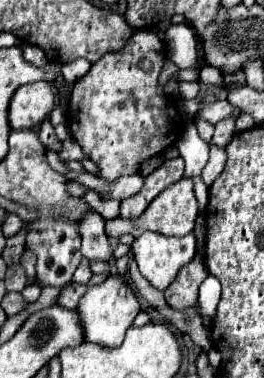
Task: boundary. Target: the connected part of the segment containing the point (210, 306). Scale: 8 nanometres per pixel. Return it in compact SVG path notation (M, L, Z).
M208 275L202 285L200 285L200 293L198 293L198 301L202 305L202 313L204 313L204 325L210 327L212 319L214 319L214 311L216 305L220 301L220 281L212 275Z

